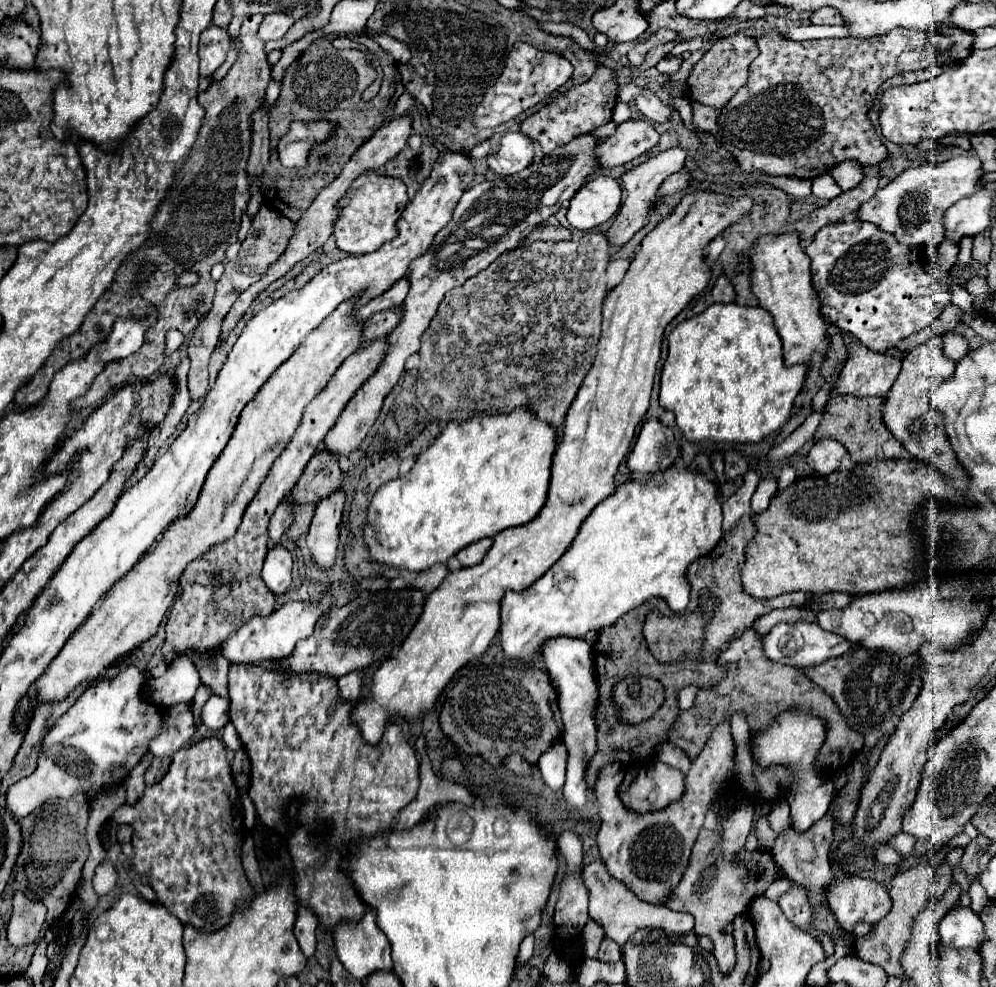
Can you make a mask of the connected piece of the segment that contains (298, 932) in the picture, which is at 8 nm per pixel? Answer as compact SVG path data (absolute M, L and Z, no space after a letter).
M300 905L298 907L298 919L294 925L294 935L304 951L306 957L314 955L316 949L316 931L318 931L318 917L312 913L312 909Z

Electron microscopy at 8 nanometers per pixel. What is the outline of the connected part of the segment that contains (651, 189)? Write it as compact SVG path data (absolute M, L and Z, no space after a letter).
M666 149L654 157L650 157L646 163L634 167L632 171L624 173L622 175L622 187L626 189L626 201L620 209L620 213L616 215L612 227L608 229L608 237L610 237L610 245L614 249L620 249L638 229L642 229L650 217L650 211L652 211L652 201L656 199L656 189L660 189L660 185L664 183L666 177L670 177L672 173L678 173L682 167L684 167L684 157L686 157L686 151L682 149Z

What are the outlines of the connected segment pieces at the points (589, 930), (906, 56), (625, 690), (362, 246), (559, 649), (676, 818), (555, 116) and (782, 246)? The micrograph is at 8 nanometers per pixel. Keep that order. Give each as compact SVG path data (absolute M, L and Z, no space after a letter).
M590 917L586 927L582 929L582 945L586 957L598 957L598 949L602 941L604 941L604 927Z
M900 27L870 39L846 37L792 41L786 39L782 31L772 29L758 37L758 47L760 55L750 65L748 83L722 109L694 103L694 125L704 133L714 135L720 145L724 145L736 157L740 169L746 173L768 171L772 175L814 179L846 159L856 159L862 165L880 165L886 161L888 149L880 143L874 125L868 121L868 109L872 107L882 81L902 71L926 69L934 61L940 67L964 61L972 53L974 33L958 27L938 27L934 31L914 31Z
M620 681L614 687L614 701L622 707L622 719L628 723L638 723L648 719L658 707L658 697L632 697L630 695L630 681Z
M366 171L352 185L348 197L340 201L342 211L338 221L334 223L338 249L350 255L366 255L376 251L384 241L394 239L398 235L396 221L400 219L406 203L408 203L408 195L406 195L406 185L402 179L378 175L376 171Z
M560 637L556 641L548 641L544 645L544 655L542 655L552 685L558 691L558 705L562 713L562 723L564 723L564 733L562 733L562 743L568 753L568 763L566 763L566 783L562 789L564 801L580 811L586 805L586 765L596 753L596 725L594 725L594 709L598 703L598 679L594 671L594 655L592 655L592 645L586 643L584 639L566 639Z
M724 721L720 727L714 729L700 757L692 761L692 767L686 775L684 795L664 809L650 813L634 813L626 809L614 795L614 789L618 787L618 777L624 777L624 767L620 763L606 765L602 769L594 789L602 817L602 827L596 835L596 843L608 871L616 879L620 879L636 897L652 905L664 905L664 901L670 899L672 889L680 883L688 867L692 845L704 823L708 805L716 797L716 781L726 781L728 775L732 777L734 757L736 753L730 735L730 723Z
M598 65L596 73L586 83L576 85L576 87L556 95L552 103L544 105L544 109L540 109L534 115L526 117L522 121L522 133L526 137L530 137L532 141L540 143L544 155L550 155L554 149L564 147L566 143L580 137L582 133L592 131L592 129L604 125L604 123L608 123L612 119L614 105L616 105L616 79L614 79L614 73L608 67Z
M788 233L788 235L764 237L764 239L756 241L756 249L752 251L752 263L754 263L752 291L758 297L760 307L766 309L774 317L774 323L778 327L778 333L780 333L782 345L784 345L784 365L792 367L792 365L800 363L800 365L810 367L814 353L818 353L822 359L826 359L828 347L830 347L830 335L826 331L828 323L820 315L820 299L812 287L812 281L810 281L810 261L808 261L806 253L800 249L798 235Z

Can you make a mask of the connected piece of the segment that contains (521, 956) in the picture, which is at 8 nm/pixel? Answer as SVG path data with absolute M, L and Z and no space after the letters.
M530 933L522 945L520 945L520 953L518 953L518 963L526 963L530 957L532 957L532 951L534 951L534 933Z

